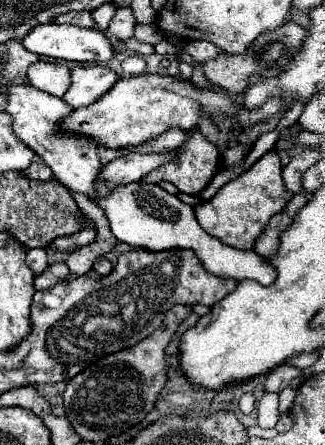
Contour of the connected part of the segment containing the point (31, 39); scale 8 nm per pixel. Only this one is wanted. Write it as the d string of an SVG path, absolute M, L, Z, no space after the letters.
M57 23L37 25L37 29L33 29L33 33L29 33L21 43L31 53L53 57L53 59L67 59L67 61L81 61L81 63L89 63L89 61L105 63L113 57L113 45L105 33L97 29L81 29L77 25L57 25Z

